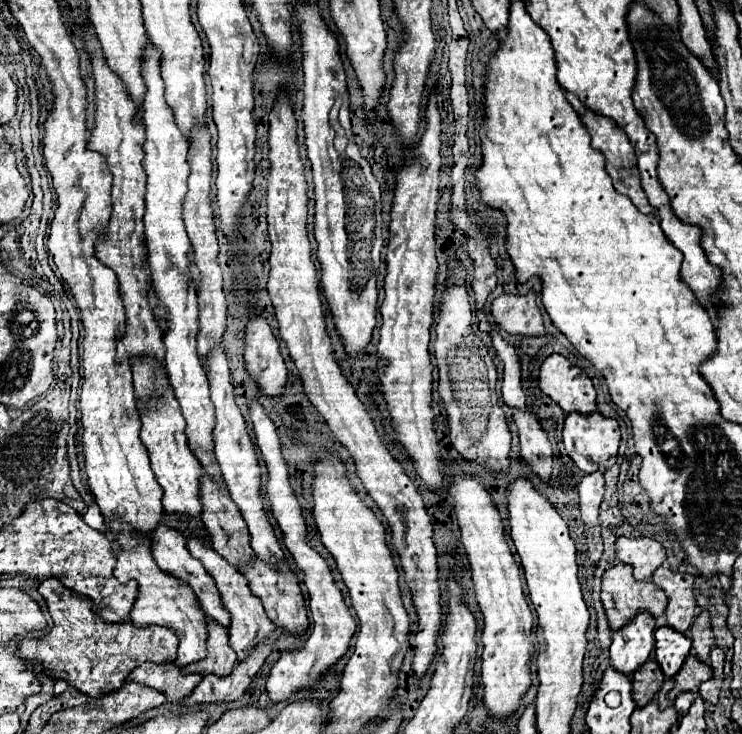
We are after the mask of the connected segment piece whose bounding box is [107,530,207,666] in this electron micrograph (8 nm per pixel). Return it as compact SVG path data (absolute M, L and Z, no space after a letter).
M107 530L109 532L109 540L113 544L113 554L117 558L117 566L115 566L115 578L119 582L125 580L137 580L139 582L139 596L133 604L131 610L131 622L137 626L147 626L147 624L159 624L165 628L171 628L177 638L179 638L179 660L175 660L177 666L187 666L195 660L205 658L205 640L207 640L207 630L205 630L205 618L203 612L197 606L197 598L195 594L191 594L191 588L187 586L187 582L181 582L179 578L171 576L171 574L163 574L163 570L159 570L159 566L155 566L155 560L151 558L151 550L149 544L143 536L139 536L137 532L131 530L133 540L139 538L139 542L135 546L119 544L119 534L123 534L123 530Z

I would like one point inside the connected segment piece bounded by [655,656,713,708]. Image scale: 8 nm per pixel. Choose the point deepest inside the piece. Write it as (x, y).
(693, 672)

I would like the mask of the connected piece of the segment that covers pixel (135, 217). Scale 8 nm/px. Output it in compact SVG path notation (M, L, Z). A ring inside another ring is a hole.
M87 30L87 48L93 54L93 78L95 78L95 98L97 98L97 114L95 114L95 130L89 136L89 148L101 152L107 158L109 170L113 174L113 210L111 220L107 228L107 242L101 242L95 246L97 258L115 270L119 278L119 290L121 298L127 310L127 324L125 334L119 340L117 350L117 362L123 358L131 358L137 354L157 356L157 360L163 362L163 332L159 328L159 322L153 316L153 310L149 306L149 274L145 270L147 262L147 248L145 248L145 228L143 228L143 214L145 214L145 182L147 174L143 170L143 138L145 130L139 122L133 120L135 116L135 104L127 96L127 90L123 90L123 82L105 66L105 58L101 54L99 40L95 32Z

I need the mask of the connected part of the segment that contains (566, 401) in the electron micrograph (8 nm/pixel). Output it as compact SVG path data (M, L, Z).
M551 354L541 364L539 388L565 412L593 414L597 410L597 396L591 380L561 354Z

